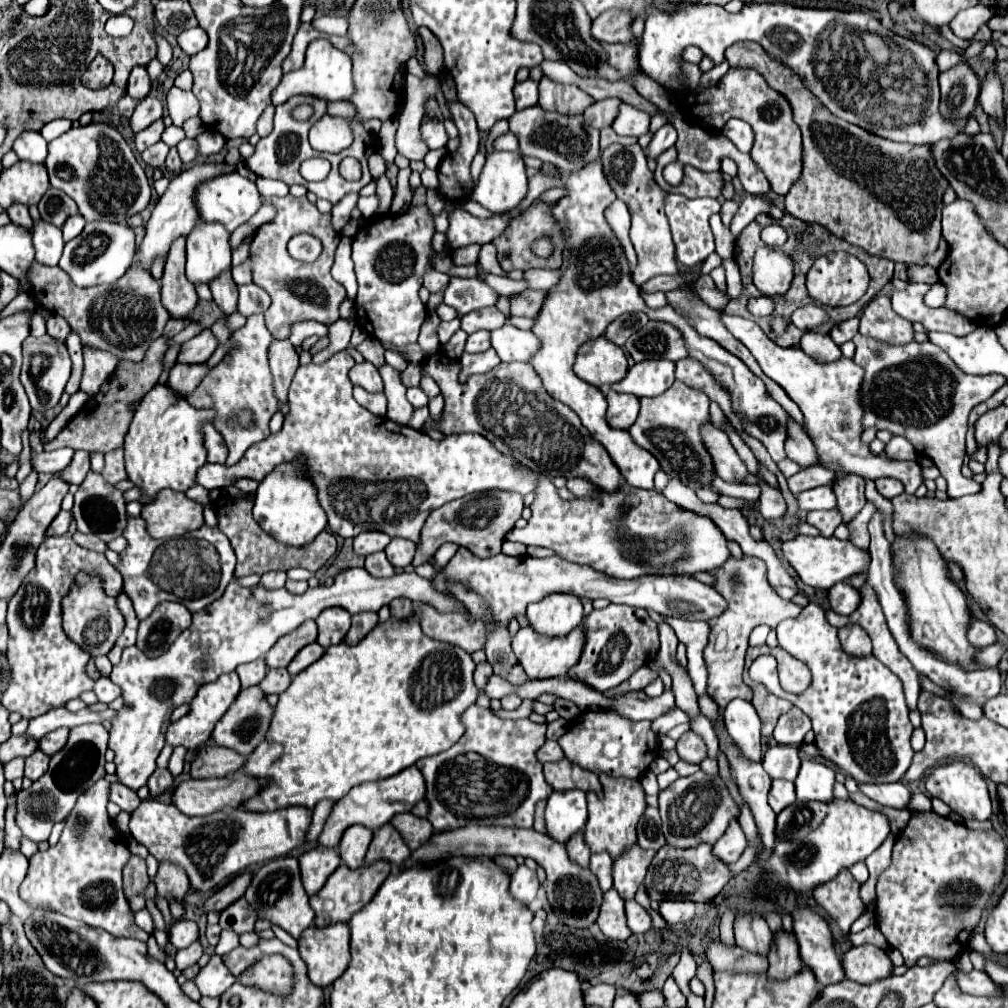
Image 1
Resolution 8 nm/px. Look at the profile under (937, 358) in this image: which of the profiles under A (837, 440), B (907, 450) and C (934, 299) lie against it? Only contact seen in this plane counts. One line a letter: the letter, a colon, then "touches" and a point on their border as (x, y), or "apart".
A: touches (860, 391)
B: touches (908, 441)
C: apart

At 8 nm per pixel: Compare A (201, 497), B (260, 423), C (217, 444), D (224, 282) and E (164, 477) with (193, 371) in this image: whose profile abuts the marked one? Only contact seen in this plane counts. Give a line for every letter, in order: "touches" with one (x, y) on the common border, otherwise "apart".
A: apart
B: touches (200, 382)
C: apart
D: apart
E: touches (174, 390)

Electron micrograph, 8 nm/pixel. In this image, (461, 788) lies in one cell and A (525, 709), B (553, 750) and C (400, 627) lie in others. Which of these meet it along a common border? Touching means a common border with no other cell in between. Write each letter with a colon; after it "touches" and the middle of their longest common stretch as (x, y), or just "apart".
A: touches (508, 719)
B: touches (537, 751)
C: touches (453, 743)

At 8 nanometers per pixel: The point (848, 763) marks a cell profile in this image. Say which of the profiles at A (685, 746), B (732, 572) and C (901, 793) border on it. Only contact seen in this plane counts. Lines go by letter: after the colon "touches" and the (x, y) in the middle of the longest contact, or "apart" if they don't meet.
A: apart
B: touches (790, 618)
C: touches (880, 782)

